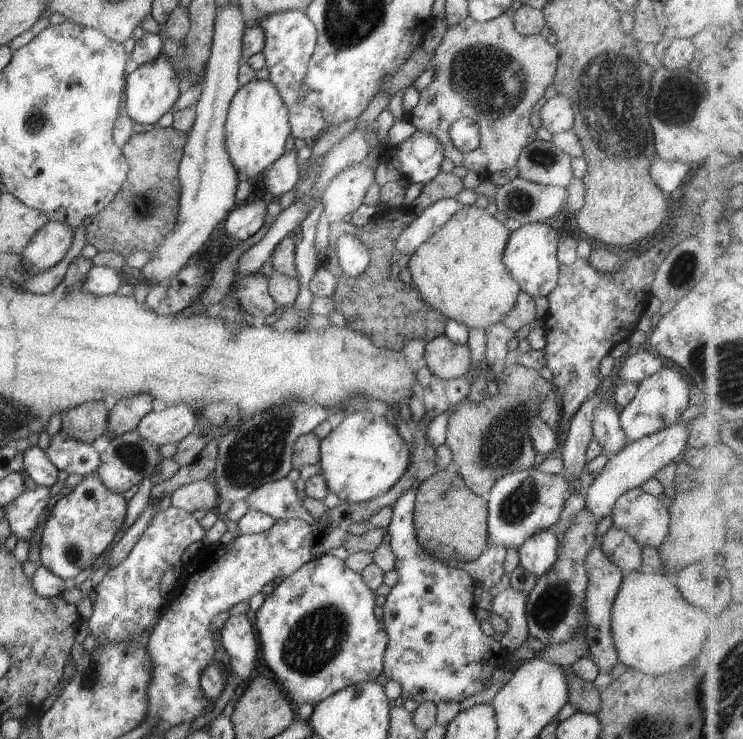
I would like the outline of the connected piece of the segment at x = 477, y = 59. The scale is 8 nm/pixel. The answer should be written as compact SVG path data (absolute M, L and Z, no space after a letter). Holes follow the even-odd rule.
M504 13L485 22L475 22L471 17L447 27L440 43L434 50L433 78L426 88L419 92L417 104L406 118L417 131L434 136L441 144L443 158L449 158L454 166L478 174L481 179L490 174L501 174L507 168L516 166L519 153L534 137L533 126L529 122L533 105L543 96L545 88L551 85L557 68L559 51L557 45L547 43L544 36L531 34L521 36L513 28L512 18ZM459 118L469 118L479 128L479 144L469 152L461 152L453 146L449 136L449 126Z

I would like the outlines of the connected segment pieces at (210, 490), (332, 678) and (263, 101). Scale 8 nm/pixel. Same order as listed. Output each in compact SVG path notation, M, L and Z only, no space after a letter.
M206 480L192 482L175 488L170 495L170 506L185 512L195 510L214 510L217 507L216 489Z
M325 554L319 557L311 557L305 564L302 564L295 572L288 574L279 584L275 585L272 592L264 596L263 603L257 611L255 611L255 628L259 636L262 647L262 656L265 664L274 676L277 678L280 687L286 693L287 698L293 703L294 707L307 703L316 705L330 694L349 686L350 684L357 684L360 682L373 682L381 672L383 672L383 653L387 644L387 634L385 634L385 626L382 620L377 620L373 614L375 610L375 595L374 591L369 590L363 584L363 578L359 576L358 572L351 572L345 561Z
M255 80L239 87L229 101L225 124L223 124L223 144L240 179L257 184L264 180L265 170L285 152L285 138L289 136L288 106L281 100L277 88L269 80Z

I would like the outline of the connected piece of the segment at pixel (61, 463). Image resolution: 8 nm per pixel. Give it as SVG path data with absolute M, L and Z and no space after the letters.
M53 435L50 446L45 450L47 460L65 474L88 476L96 472L99 464L99 453L89 444Z

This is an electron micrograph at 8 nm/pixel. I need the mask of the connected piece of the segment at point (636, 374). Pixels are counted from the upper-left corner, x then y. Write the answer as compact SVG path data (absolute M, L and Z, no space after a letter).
M645 347L631 354L623 363L616 366L614 379L616 381L631 381L639 384L663 366L663 359L655 353L646 352Z

